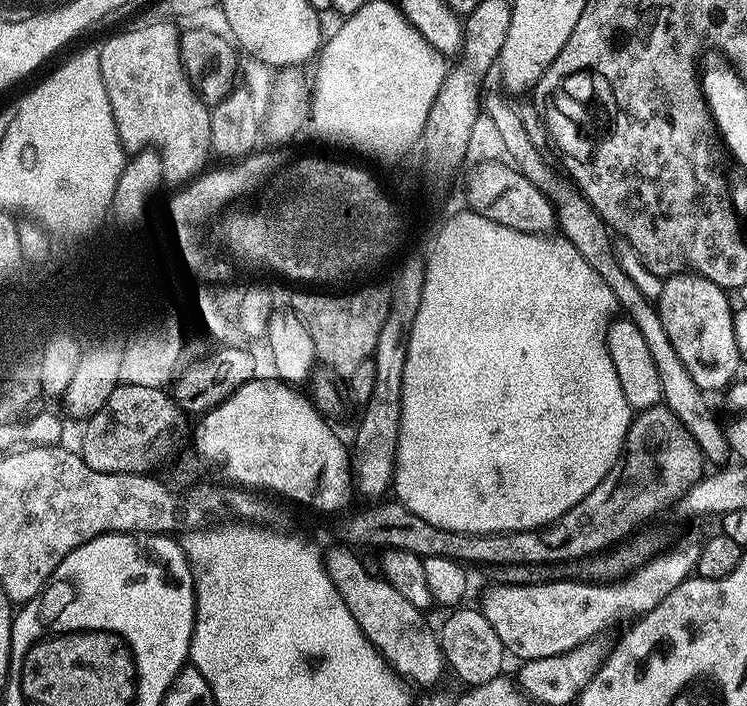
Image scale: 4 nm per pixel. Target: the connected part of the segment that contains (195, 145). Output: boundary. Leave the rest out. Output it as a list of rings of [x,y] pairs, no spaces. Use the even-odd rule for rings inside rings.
[[[165,22],[163,24],[146,25],[141,23],[138,28],[132,28],[129,32],[120,32],[117,36],[112,36],[104,45],[99,45],[98,51],[100,54],[100,69],[102,70],[102,82],[106,86],[106,94],[108,101],[112,107],[114,114],[114,122],[118,130],[118,138],[120,144],[124,147],[125,153],[137,154],[154,150],[160,157],[162,170],[164,171],[163,179],[168,180],[173,186],[183,185],[185,182],[193,181],[200,173],[204,172],[209,167],[208,156],[213,155],[212,151],[212,114],[209,105],[202,99],[199,91],[194,87],[193,81],[190,79],[188,73],[185,71],[184,59],[180,56],[180,41],[182,37],[181,29],[176,29],[177,25],[172,22]]]

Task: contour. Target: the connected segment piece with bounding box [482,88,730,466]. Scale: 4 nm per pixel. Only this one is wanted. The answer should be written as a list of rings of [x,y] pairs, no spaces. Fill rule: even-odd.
[[[487,89],[482,98],[482,110],[490,118],[496,128],[496,132],[502,142],[502,148],[505,152],[505,159],[518,170],[524,177],[529,178],[534,186],[543,192],[544,196],[553,205],[557,227],[569,242],[575,247],[582,258],[598,271],[598,276],[610,287],[614,293],[617,307],[625,314],[627,319],[634,322],[635,326],[642,333],[642,338],[649,347],[651,356],[654,359],[654,366],[658,369],[658,378],[661,379],[663,403],[687,428],[699,448],[704,454],[705,461],[712,466],[722,466],[730,458],[730,449],[725,436],[725,429],[717,424],[712,416],[711,410],[706,402],[705,393],[697,386],[682,360],[678,358],[674,351],[674,346],[666,337],[666,330],[662,327],[659,309],[647,298],[636,286],[634,280],[626,273],[623,263],[617,260],[614,250],[610,244],[611,233],[607,224],[601,219],[600,215],[594,211],[589,202],[581,193],[579,188],[571,181],[569,177],[558,173],[547,162],[543,149],[534,146],[530,141],[526,130],[525,119],[516,112],[515,108],[506,100],[507,95],[501,90]]]

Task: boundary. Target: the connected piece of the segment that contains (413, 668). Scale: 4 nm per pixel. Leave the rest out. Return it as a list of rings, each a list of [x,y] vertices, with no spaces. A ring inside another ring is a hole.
[[[335,547],[329,550],[328,556],[326,552],[328,577],[334,582],[338,594],[342,594],[346,610],[354,614],[354,622],[358,622],[364,637],[384,655],[401,677],[410,676],[420,684],[435,685],[441,679],[440,670],[443,670],[444,663],[437,633],[428,629],[424,621],[425,613],[398,594],[382,575],[371,576],[364,569],[363,562],[352,553],[355,551],[351,547]]]

